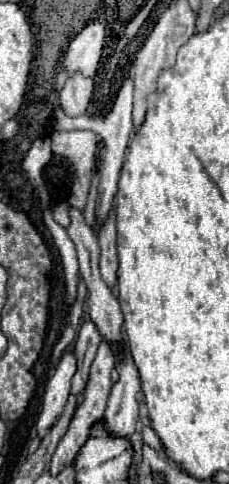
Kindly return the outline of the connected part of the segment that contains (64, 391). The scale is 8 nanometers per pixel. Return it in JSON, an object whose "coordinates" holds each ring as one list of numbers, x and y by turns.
{"coordinates":[[66,351,62,355,62,361,54,373,54,377,46,385,46,393,42,399,42,413,38,417,38,435,44,437,50,427,56,423,58,415,64,411,66,399,70,395,70,381,76,373,76,351]]}

